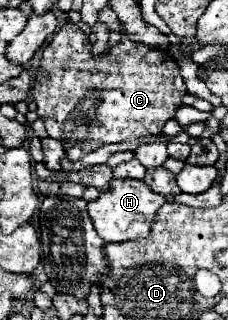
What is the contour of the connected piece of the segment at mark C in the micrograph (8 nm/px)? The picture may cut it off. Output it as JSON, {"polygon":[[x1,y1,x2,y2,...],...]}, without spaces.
{"polygon":[[67,22,43,50,31,94,47,134,63,142,71,162,105,144,159,134,165,122,175,118,187,94,181,68,167,50,133,42,123,24,119,24,119,34,119,44,95,56,93,42,73,22]]}

